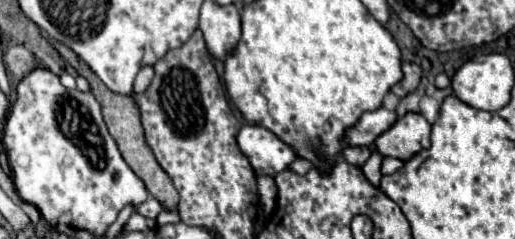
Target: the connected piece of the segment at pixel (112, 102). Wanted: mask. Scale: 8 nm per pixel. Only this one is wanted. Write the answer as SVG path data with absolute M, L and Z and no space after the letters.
M55 42L53 46L57 48L57 52L63 56L63 60L65 60L67 64L71 64L81 76L85 76L85 78L91 82L91 92L95 94L97 102L99 102L101 108L103 108L103 118L105 118L105 124L107 124L107 128L109 128L109 134L111 134L113 140L117 142L117 146L119 146L119 150L121 150L125 162L127 162L127 164L131 166L131 170L145 182L145 188L149 190L149 194L151 194L153 198L157 198L167 210L177 208L177 204L179 204L179 194L177 194L177 190L175 190L171 178L169 178L167 172L157 164L157 160L155 160L151 148L149 148L147 142L145 142L143 126L141 126L141 118L139 118L139 108L137 108L135 100L133 100L131 96L123 96L123 94L111 92L105 84L101 84L101 80L95 76L95 72L93 72L71 48L67 48L65 44Z

